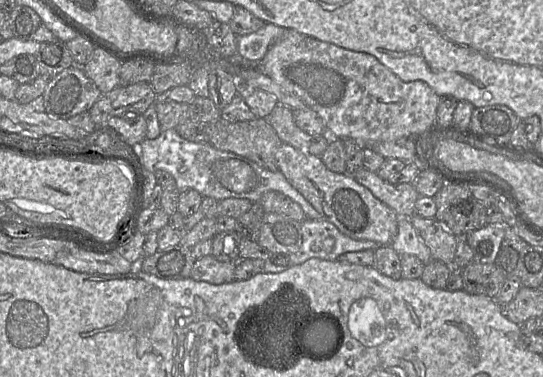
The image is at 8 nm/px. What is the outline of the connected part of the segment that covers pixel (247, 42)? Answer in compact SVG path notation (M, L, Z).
M265 23L254 33L238 36L237 61L249 66L260 62L269 48L284 35L286 30L281 26Z

